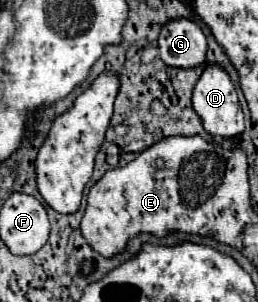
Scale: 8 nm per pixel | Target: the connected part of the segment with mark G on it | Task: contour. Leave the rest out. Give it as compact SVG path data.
M186 17L168 21L158 37L160 59L170 67L196 67L206 61L208 41L202 29Z

